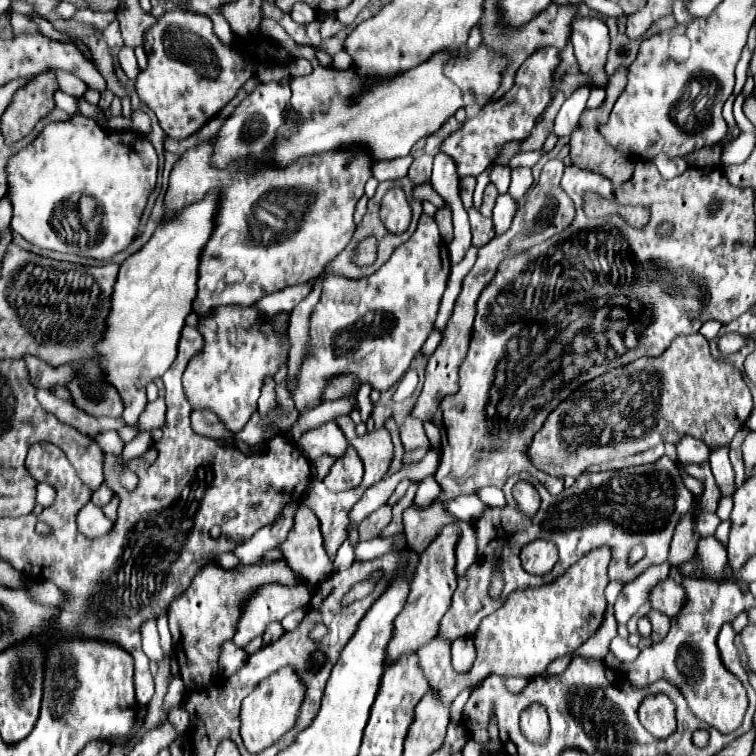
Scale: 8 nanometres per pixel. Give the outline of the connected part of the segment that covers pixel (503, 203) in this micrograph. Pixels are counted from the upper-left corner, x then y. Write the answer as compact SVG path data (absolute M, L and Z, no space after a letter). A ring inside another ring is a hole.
M507 193L497 197L495 209L493 209L493 223L495 223L495 233L497 235L503 235L509 229L515 211L517 211L517 203Z

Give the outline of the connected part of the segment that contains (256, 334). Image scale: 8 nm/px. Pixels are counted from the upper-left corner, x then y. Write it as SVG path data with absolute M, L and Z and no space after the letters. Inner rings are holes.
M255 305L243 307L243 311L239 311L239 307L219 307L215 315L199 317L197 329L204 338L203 349L189 361L183 373L183 389L195 411L213 411L233 433L243 429L257 409L263 379L275 375L289 359L289 333L285 329L283 335L279 335L273 325L275 319L277 315L263 319L263 315L255 311Z

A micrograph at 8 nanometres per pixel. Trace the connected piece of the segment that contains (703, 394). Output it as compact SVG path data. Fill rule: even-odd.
M681 335L663 355L641 357L575 389L533 435L527 457L547 475L579 477L603 457L619 459L659 443L677 445L685 435L705 441L709 449L729 447L751 409L751 393L741 371L725 361L715 361L703 335ZM599 439L609 439L609 443L599 443Z

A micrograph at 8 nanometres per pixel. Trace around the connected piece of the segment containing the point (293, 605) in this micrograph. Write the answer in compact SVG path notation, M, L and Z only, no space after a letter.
M267 585L245 603L243 615L233 637L237 647L245 647L251 639L261 637L271 621L281 621L285 615L295 611L299 605L307 605L311 599L311 585L305 587L283 587Z

